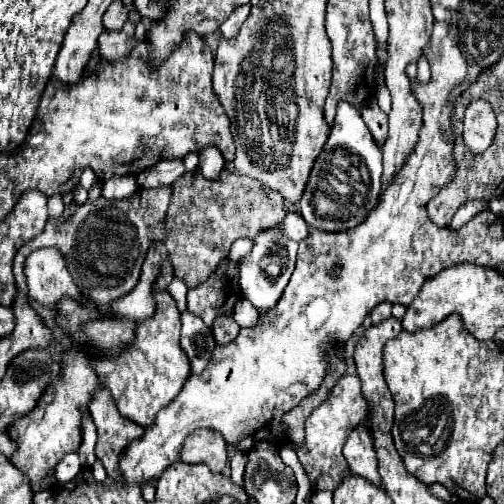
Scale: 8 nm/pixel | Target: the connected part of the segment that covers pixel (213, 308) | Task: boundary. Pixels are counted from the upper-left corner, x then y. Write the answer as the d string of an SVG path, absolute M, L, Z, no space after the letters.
M230 258L222 260L220 268L214 274L210 274L206 282L188 290L188 310L192 314L198 314L206 322L206 326L212 326L214 320L224 314L224 304L228 300L228 284L230 284L226 266L236 268L236 264L238 262Z

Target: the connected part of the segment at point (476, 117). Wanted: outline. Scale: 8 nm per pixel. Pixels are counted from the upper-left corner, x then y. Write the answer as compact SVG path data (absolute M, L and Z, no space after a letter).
M472 100L464 114L464 144L472 154L484 152L496 134L496 116L486 100Z

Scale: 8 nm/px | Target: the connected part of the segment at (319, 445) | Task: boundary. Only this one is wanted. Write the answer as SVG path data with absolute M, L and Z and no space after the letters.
M344 374L332 388L330 396L322 402L322 406L318 406L306 420L306 444L296 450L314 490L336 490L338 482L342 478L348 478L350 468L346 466L342 446L346 444L350 430L354 430L354 426L360 426L360 422L366 422L366 426L370 428L370 406L366 398L362 398L360 378Z

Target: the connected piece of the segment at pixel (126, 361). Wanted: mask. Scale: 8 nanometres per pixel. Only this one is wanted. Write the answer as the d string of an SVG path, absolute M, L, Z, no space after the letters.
M164 262L162 272L154 284L154 296L158 304L156 314L138 326L136 342L130 346L132 356L98 356L92 360L102 384L110 388L120 414L144 428L154 422L156 412L160 412L174 400L174 396L180 394L186 378L190 376L190 360L180 346L180 314L176 300L168 292L172 278L172 266L170 262Z

